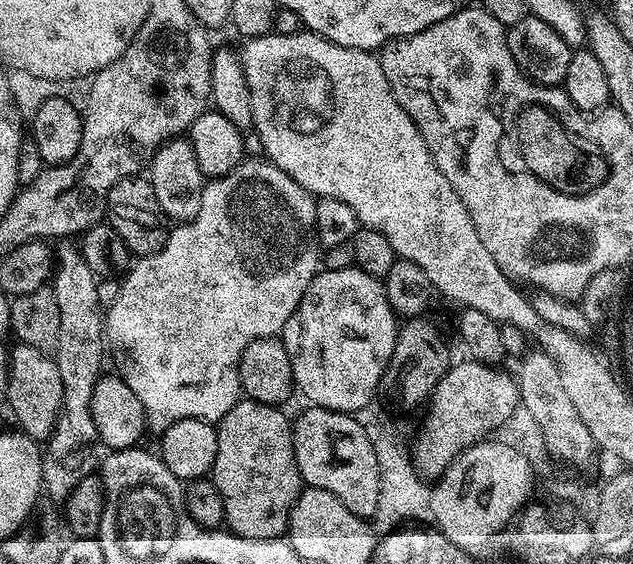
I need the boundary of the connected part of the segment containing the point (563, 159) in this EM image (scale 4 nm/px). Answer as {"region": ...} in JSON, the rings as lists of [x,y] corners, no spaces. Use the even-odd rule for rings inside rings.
{"region":[[[536,104],[524,106],[519,112],[517,143],[526,172],[567,196],[590,193],[603,183],[608,171],[606,160],[599,153],[581,153],[556,115]]]}

